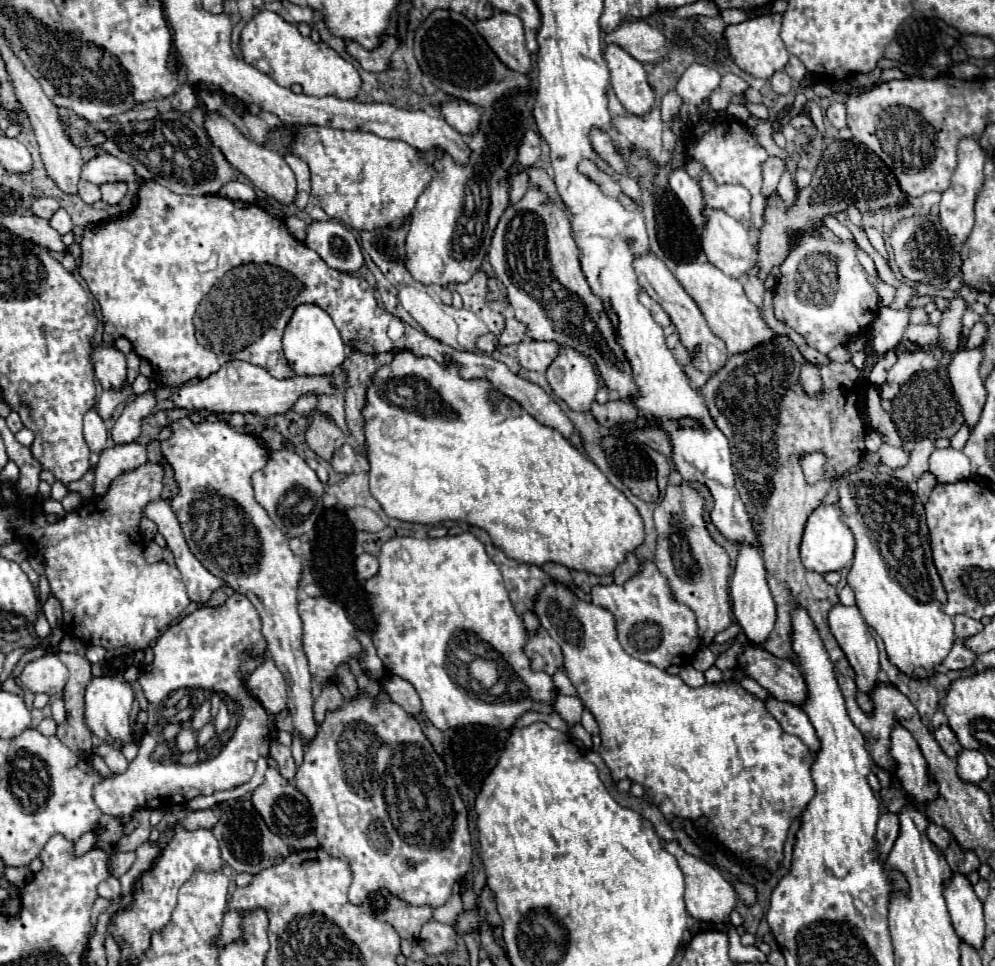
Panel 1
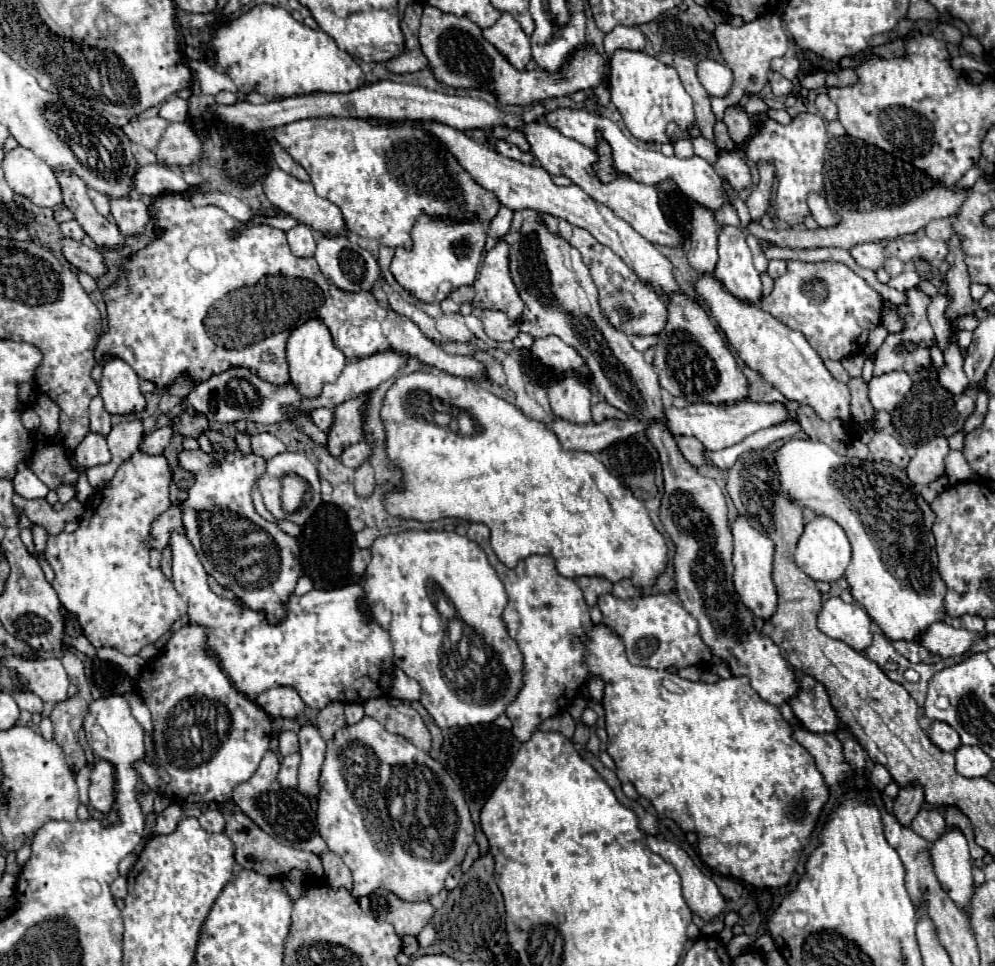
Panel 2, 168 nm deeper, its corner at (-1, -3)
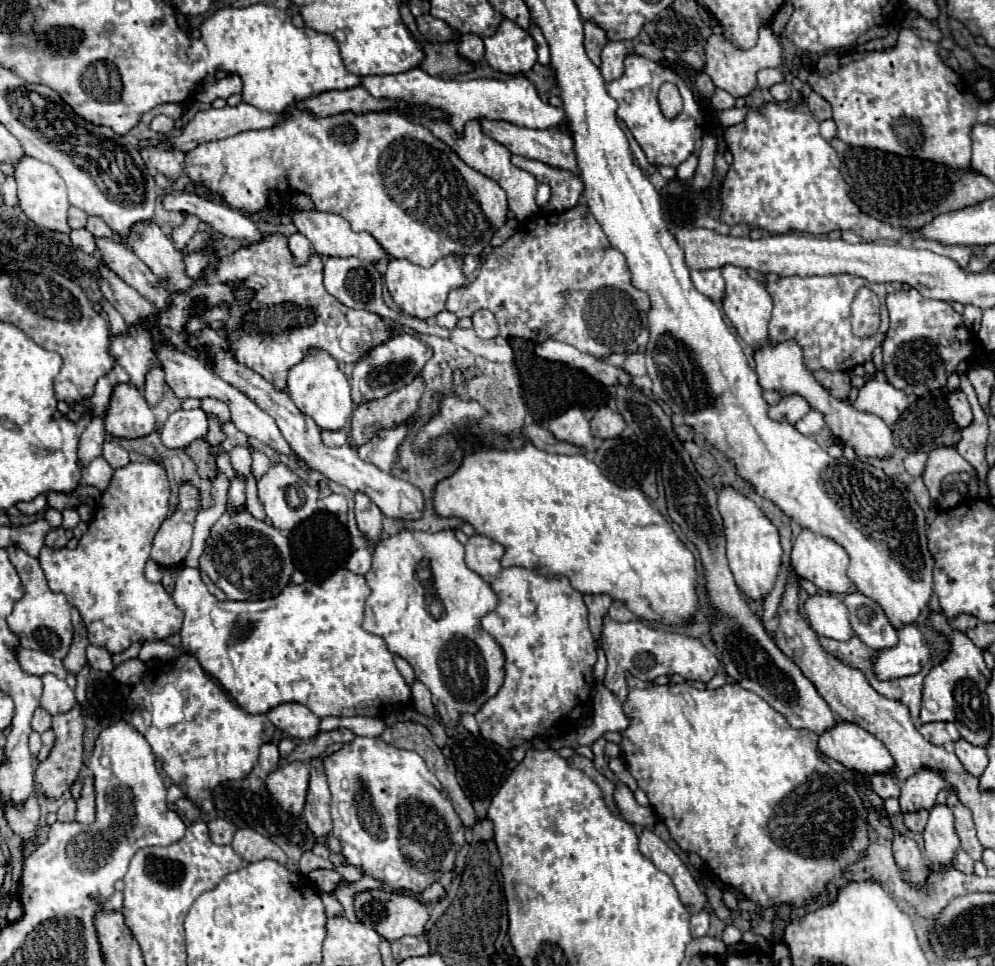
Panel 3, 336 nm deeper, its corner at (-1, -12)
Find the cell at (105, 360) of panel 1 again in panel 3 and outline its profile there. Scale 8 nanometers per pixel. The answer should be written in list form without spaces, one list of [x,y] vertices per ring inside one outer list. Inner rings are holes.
[[[119,384],[113,390],[105,416],[105,432],[115,438],[143,438],[155,430],[155,416],[135,386]]]

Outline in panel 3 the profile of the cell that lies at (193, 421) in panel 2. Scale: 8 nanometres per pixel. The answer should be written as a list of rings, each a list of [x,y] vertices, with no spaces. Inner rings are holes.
[[[209,414],[209,432],[205,436],[205,440],[211,444],[211,446],[219,446],[223,440],[225,440],[225,434],[221,430],[221,420],[213,414]]]

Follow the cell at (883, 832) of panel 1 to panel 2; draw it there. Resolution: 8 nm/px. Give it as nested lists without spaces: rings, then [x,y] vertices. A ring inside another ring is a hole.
[[[905,787],[899,791],[893,803],[893,817],[903,825],[909,827],[913,817],[919,813],[923,805],[923,789],[921,787]]]

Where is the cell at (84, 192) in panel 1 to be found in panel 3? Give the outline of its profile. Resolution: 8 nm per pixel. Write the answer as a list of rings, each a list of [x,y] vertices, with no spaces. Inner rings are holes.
[[[89,216],[89,220],[87,220],[87,230],[89,230],[95,238],[113,238],[113,232],[109,230],[109,226],[105,226],[105,222],[101,222],[101,218]]]

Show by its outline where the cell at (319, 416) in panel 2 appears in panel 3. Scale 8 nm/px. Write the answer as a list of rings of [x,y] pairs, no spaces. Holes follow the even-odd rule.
[[[337,430],[337,432],[321,432],[321,438],[323,438],[323,444],[329,446],[329,448],[335,448],[335,446],[343,446],[347,444],[347,434],[345,430]]]

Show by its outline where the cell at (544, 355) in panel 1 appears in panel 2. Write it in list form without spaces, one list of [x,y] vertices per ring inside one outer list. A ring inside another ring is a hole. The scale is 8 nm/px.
[[[545,337],[545,339],[535,339],[531,345],[531,353],[539,359],[541,365],[553,369],[553,373],[565,373],[581,367],[585,361],[579,357],[579,353],[565,345],[557,337]]]

